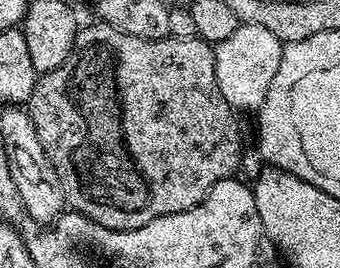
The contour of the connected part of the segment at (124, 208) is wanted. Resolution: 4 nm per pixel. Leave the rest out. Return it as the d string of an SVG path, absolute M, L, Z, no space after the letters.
M111 22L92 23L89 27L81 26L77 30L70 57L66 57L66 61L62 61L58 69L43 72L37 78L34 93L27 101L26 110L34 121L34 129L38 133L38 141L42 141L42 149L46 149L46 157L50 157L58 173L58 181L62 181L65 204L71 210L98 221L98 225L106 225L106 229L115 231L138 229L158 217L182 213L186 209L196 207L208 196L210 189L218 185L218 181L226 181L237 174L240 158L244 155L244 139L240 136L237 112L228 104L226 97L222 97L222 89L218 89L216 53L213 44L206 43L199 37L143 39L118 30Z

